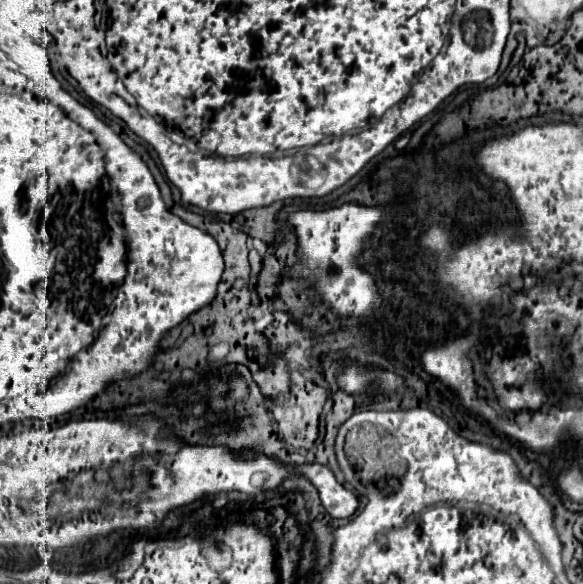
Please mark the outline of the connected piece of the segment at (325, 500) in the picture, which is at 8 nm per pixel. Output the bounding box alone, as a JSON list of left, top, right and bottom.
[294,464,360,518]

